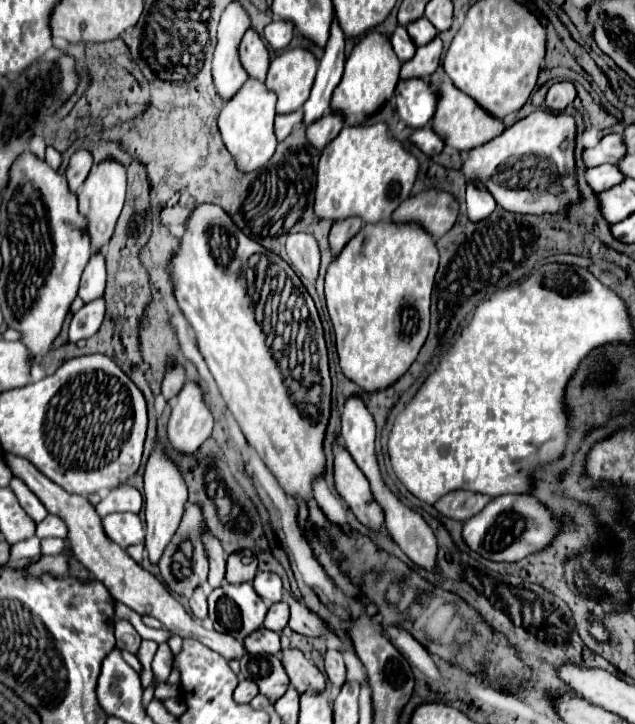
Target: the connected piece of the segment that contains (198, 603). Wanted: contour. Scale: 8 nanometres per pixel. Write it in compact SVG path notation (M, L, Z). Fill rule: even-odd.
M198 586L198 588L194 590L194 594L190 596L190 608L192 608L192 612L194 612L196 618L200 618L200 620L206 618L208 606L206 606L206 594L204 594L202 586Z

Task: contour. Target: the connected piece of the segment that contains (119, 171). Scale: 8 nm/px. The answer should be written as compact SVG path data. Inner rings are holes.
M106 158L100 164L96 164L86 182L78 190L78 202L80 202L80 212L90 220L88 224L88 234L92 238L92 250L104 250L108 240L112 238L116 220L120 216L120 210L124 206L124 194L126 194L126 166L120 164L118 160Z

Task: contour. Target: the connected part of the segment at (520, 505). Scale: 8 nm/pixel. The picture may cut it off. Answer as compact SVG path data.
M504 494L488 502L488 506L464 522L462 538L468 548L488 560L494 562L518 562L532 552L542 550L548 546L554 536L560 532L560 522L542 506L534 496L528 494Z

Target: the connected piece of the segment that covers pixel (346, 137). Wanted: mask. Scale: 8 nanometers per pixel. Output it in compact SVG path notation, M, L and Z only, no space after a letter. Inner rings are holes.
M384 122L378 124L360 124L344 126L342 132L322 150L318 164L318 182L316 182L316 216L328 220L344 220L348 216L360 216L368 224L388 220L402 200L410 196L410 190L418 176L416 156L396 138L388 134Z

